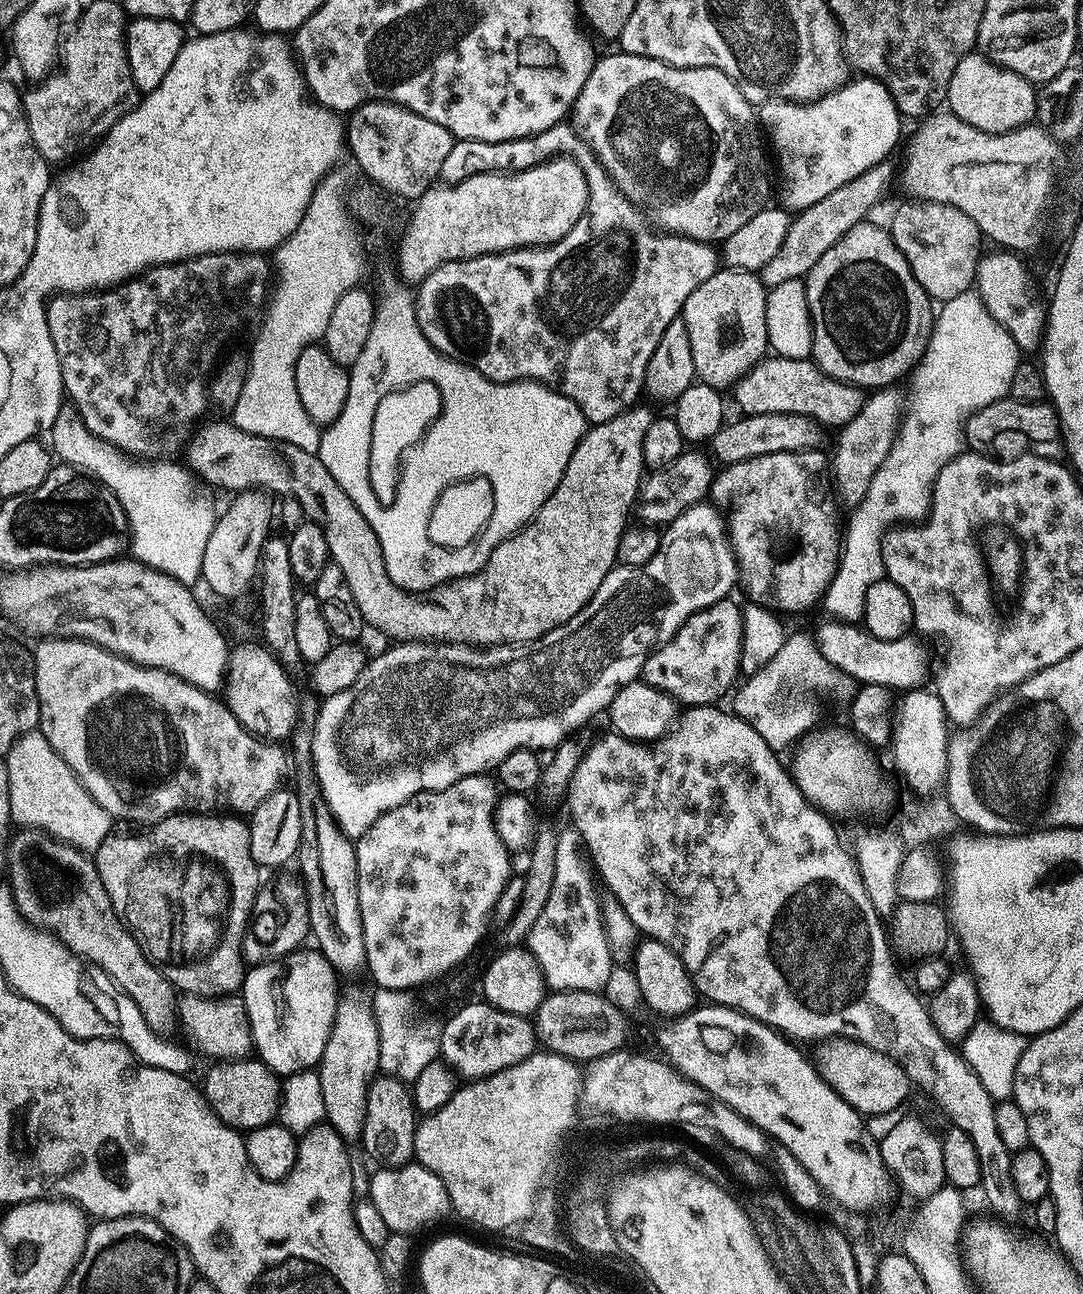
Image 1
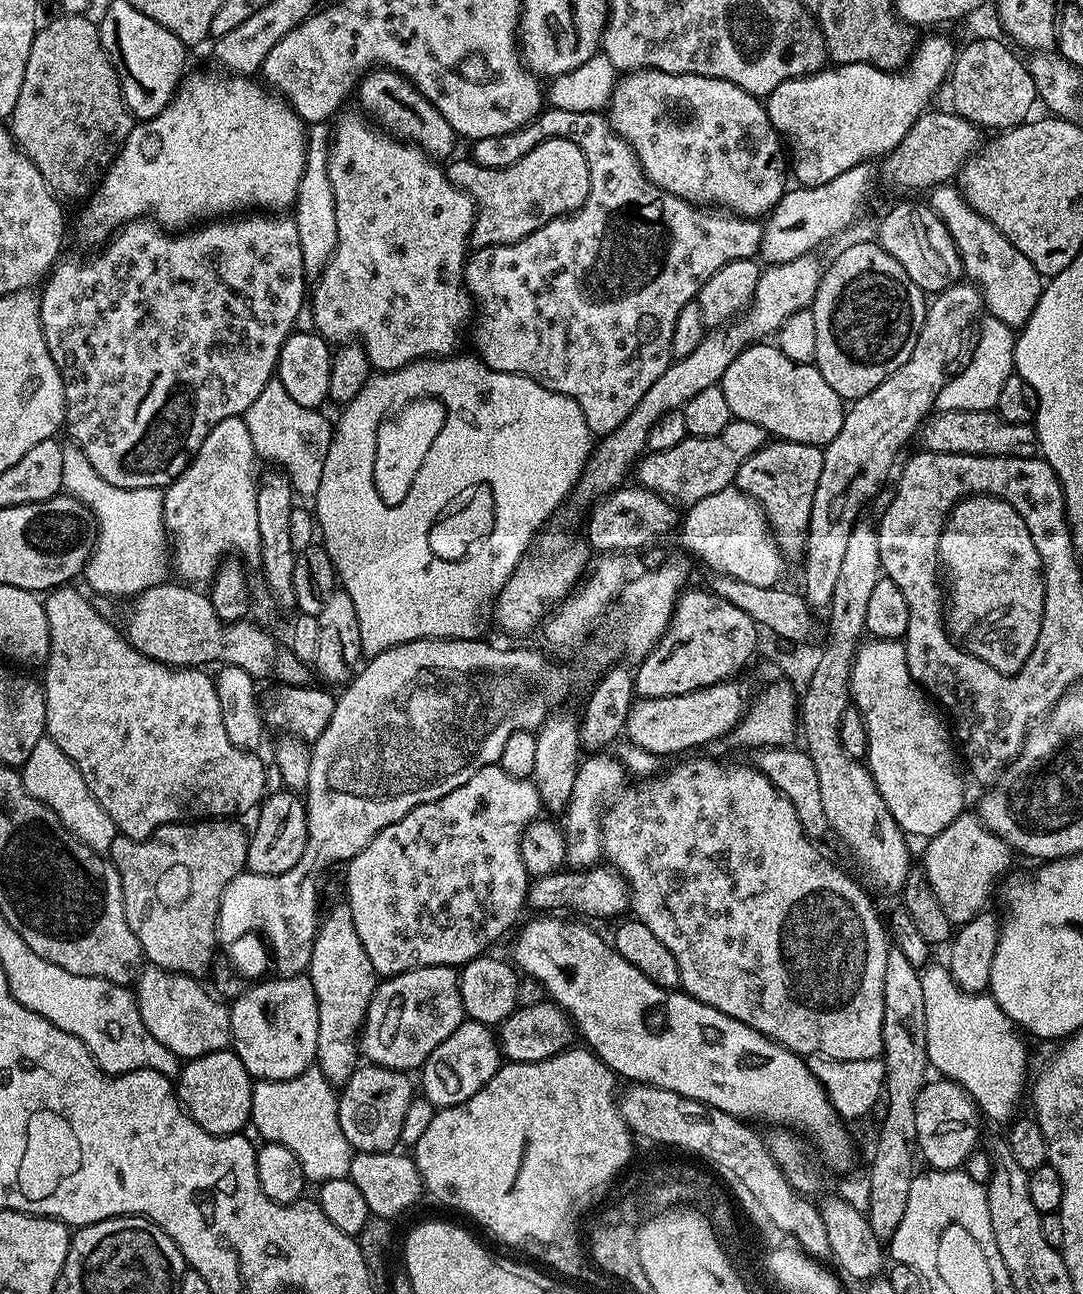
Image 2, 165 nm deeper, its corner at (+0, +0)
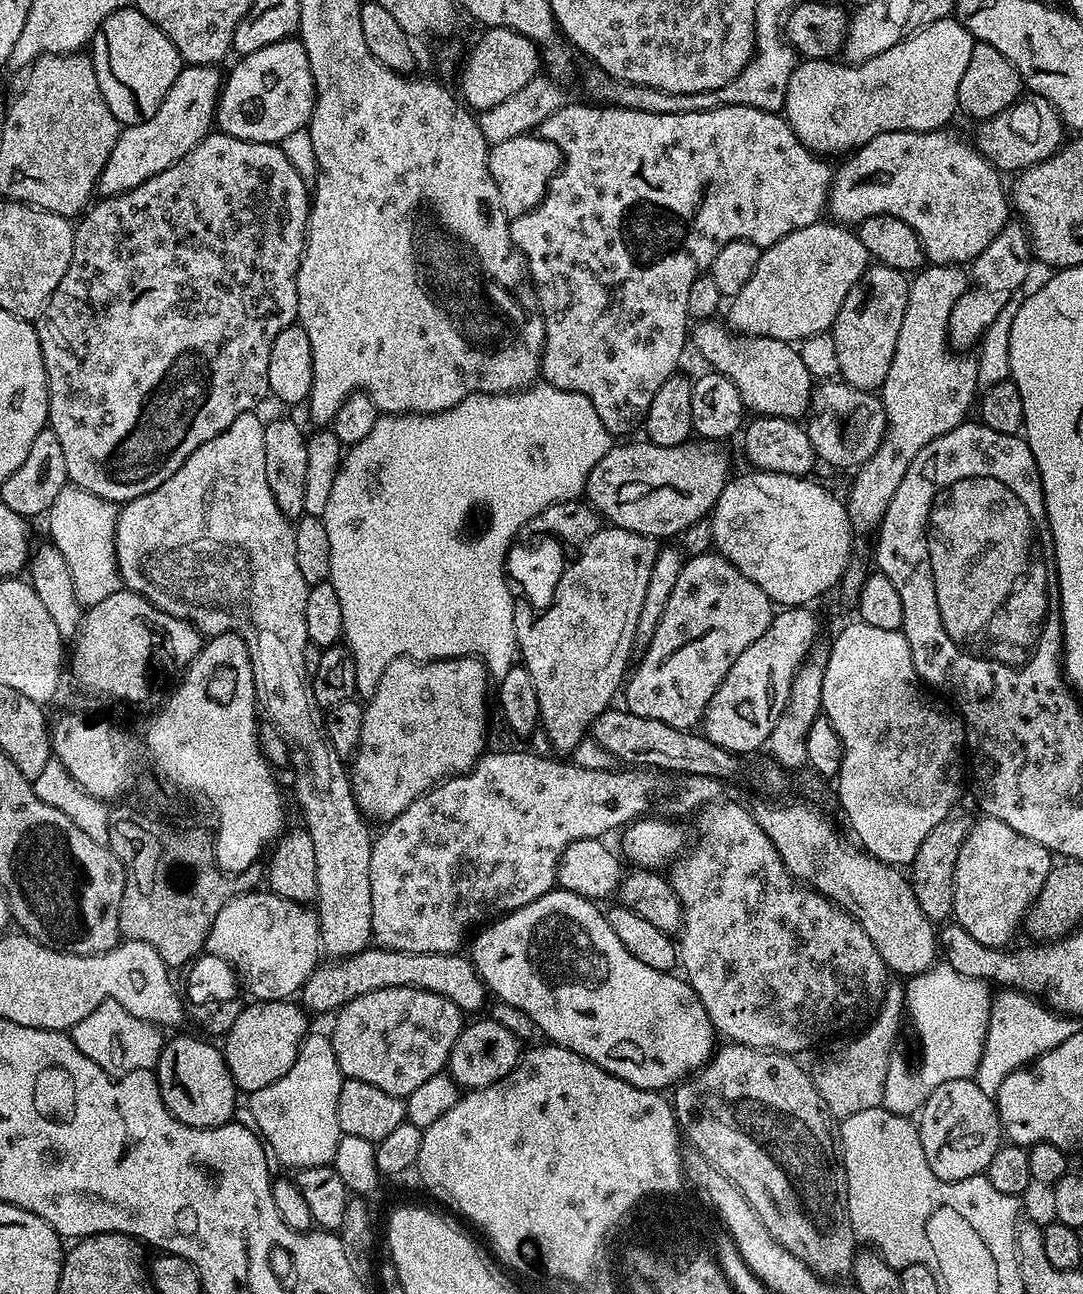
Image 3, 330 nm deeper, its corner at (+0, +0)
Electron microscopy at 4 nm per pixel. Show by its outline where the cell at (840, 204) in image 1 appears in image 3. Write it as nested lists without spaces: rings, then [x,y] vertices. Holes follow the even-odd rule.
[[[1028,92],[1021,95],[1020,99],[1015,100],[1010,107],[994,114],[989,120],[979,121],[980,128],[974,135],[974,143],[979,148],[980,153],[988,159],[1001,173],[1019,174],[1031,164],[1037,164],[1039,160],[1050,158],[1065,143],[1066,125],[1060,119],[1060,112],[1046,98],[1042,98],[1036,92]]]

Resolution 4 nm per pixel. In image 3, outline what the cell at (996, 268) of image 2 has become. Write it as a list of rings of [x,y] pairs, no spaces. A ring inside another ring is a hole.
[[[948,131],[887,132],[886,134],[878,134],[878,138],[870,138],[870,142],[866,142],[861,148],[855,149],[845,159],[849,160],[835,171],[832,191],[828,193],[827,215],[833,221],[845,226],[858,226],[863,220],[871,216],[893,216],[898,218],[902,222],[906,222],[906,226],[910,226],[914,230],[914,234],[918,234],[920,245],[924,248],[924,254],[929,265],[950,264],[953,266],[964,266],[976,260],[978,254],[982,254],[982,250],[986,250],[986,246],[990,246],[990,242],[994,242],[994,238],[1004,229],[1004,225],[1009,223],[1008,208],[1010,212],[1010,196],[1006,191],[1006,184],[1004,188],[1003,182],[1000,181],[1002,179],[1001,173],[980,153],[975,143],[971,139],[963,140],[956,132]]]

